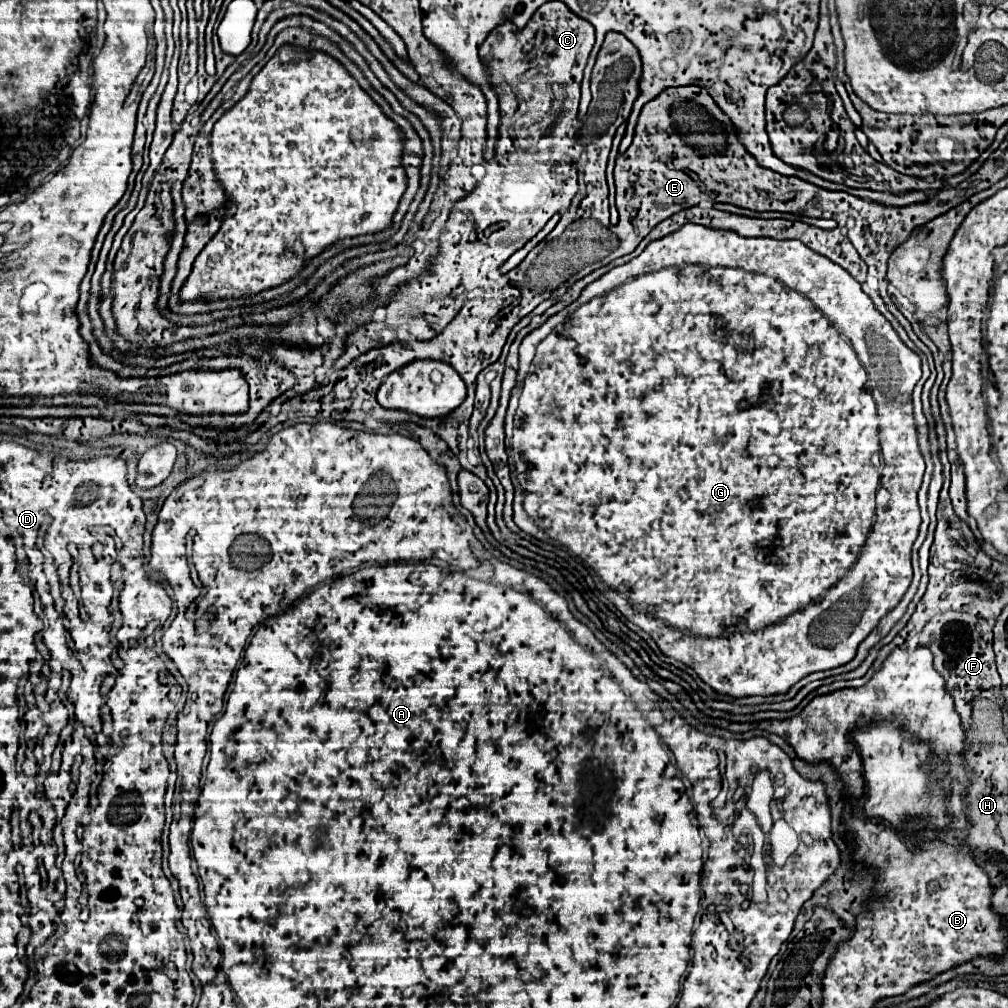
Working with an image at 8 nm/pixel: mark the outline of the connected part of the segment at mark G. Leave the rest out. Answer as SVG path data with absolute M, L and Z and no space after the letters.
M694 223L682 225L678 231L658 241L652 241L632 261L610 269L600 279L586 285L574 303L564 307L560 313L552 315L544 325L540 325L538 329L534 329L522 339L520 367L518 367L518 379L516 379L518 383L511 392L504 423L505 445L509 448L512 438L516 479L522 489L522 493L514 493L514 523L522 527L524 533L540 541L558 543L558 545L562 543L562 547L566 545L570 551L574 551L574 555L578 555L588 567L592 567L602 577L606 585L604 587L600 585L600 589L616 605L616 609L628 621L632 621L642 631L646 631L666 657L678 659L684 665L692 667L696 675L714 691L730 697L788 693L788 689L796 685L802 677L814 671L826 671L852 661L858 645L880 623L880 619L900 603L900 599L910 587L910 581L912 581L910 551L918 537L918 527L920 527L918 491L924 475L924 459L918 451L916 425L912 417L912 389L918 383L920 375L922 375L920 357L904 345L904 341L894 331L890 321L874 307L872 299L860 289L858 281L846 269L832 263L828 257L822 257L820 253L806 249L806 245L802 245L802 241L798 239L778 241L770 237L742 237L734 231L712 229L712 227L702 227Z

